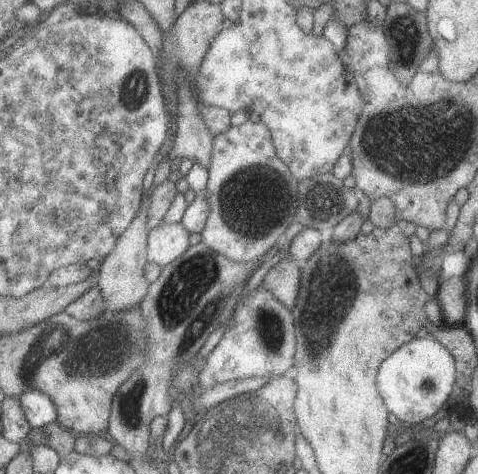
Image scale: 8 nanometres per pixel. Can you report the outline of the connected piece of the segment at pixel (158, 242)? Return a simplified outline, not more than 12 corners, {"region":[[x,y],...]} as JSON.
{"region":[[183,222],[150,233],[150,261],[168,266],[192,245]]}

